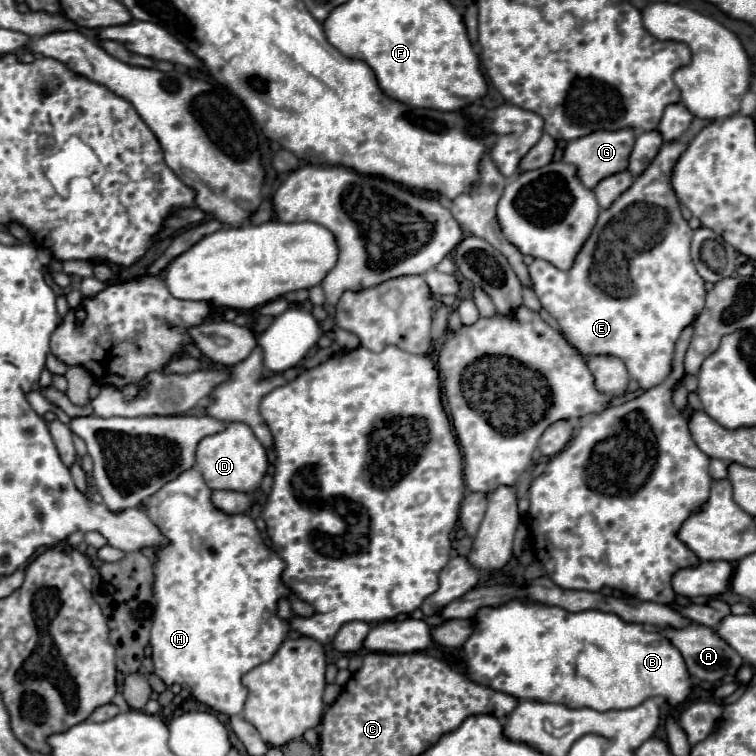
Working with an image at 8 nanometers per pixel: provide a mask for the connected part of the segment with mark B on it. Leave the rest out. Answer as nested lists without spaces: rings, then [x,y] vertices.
[[[514,599],[500,607],[484,607],[474,617],[474,623],[474,633],[462,649],[466,675],[480,685],[494,687],[518,699],[562,703],[572,709],[594,707],[596,711],[608,711],[630,709],[650,697],[664,697],[670,707],[678,707],[694,687],[682,653],[662,631],[648,631],[644,625],[626,623],[614,613],[594,609],[570,613],[560,607]]]

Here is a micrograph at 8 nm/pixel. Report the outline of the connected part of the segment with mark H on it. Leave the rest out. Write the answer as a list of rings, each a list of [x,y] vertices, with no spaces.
[[[190,469],[190,471],[184,471],[178,479],[170,481],[166,487],[162,487],[162,491],[154,493],[150,499],[146,499],[146,511],[150,515],[150,519],[156,523],[156,527],[170,539],[168,547],[164,549],[156,549],[158,553],[158,559],[154,563],[154,575],[156,575],[156,581],[154,581],[154,597],[156,597],[156,615],[154,615],[154,625],[152,625],[152,633],[150,633],[150,645],[152,645],[152,661],[154,661],[154,667],[156,667],[156,675],[170,687],[172,683],[180,683],[180,685],[186,685],[192,689],[192,695],[196,701],[212,707],[214,711],[218,713],[224,713],[224,715],[240,715],[242,713],[242,707],[244,707],[244,701],[248,697],[248,689],[242,685],[242,675],[248,673],[250,669],[254,669],[256,665],[268,661],[274,651],[282,645],[282,641],[286,639],[288,631],[290,631],[290,625],[282,619],[278,619],[276,615],[276,609],[278,609],[278,601],[280,597],[290,597],[292,601],[292,611],[296,615],[302,615],[302,617],[310,617],[314,613],[314,609],[306,603],[302,603],[300,599],[296,599],[290,589],[282,583],[282,569],[284,569],[284,561],[272,551],[268,549],[264,543],[262,543],[262,537],[260,537],[260,531],[256,529],[252,517],[248,515],[226,515],[222,511],[218,511],[212,503],[210,503],[210,495],[212,495],[212,489],[204,483],[202,475],[196,471],[196,469]]]

